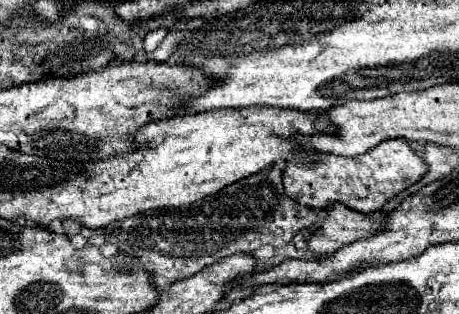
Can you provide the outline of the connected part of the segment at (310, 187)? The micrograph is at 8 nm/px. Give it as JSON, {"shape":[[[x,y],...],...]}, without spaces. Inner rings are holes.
{"shape":[[[387,139],[375,149],[369,149],[367,153],[351,159],[327,153],[309,153],[305,157],[295,157],[283,171],[283,187],[291,199],[311,209],[323,209],[329,203],[343,203],[349,209],[373,213],[379,211],[387,199],[417,183],[425,171],[427,165],[419,155],[415,155],[407,141]]]}

